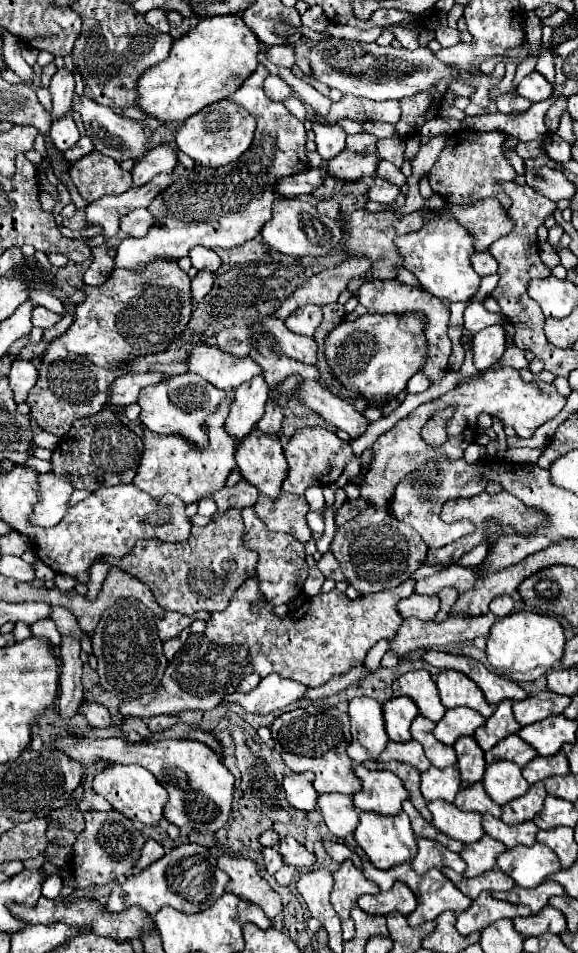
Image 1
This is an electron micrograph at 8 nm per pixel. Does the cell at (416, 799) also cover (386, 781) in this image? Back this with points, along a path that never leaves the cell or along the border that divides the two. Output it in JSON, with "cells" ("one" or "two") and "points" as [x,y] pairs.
{"cells":"two","points":[[364,765],[368,770],[380,771],[386,769],[394,772],[404,783],[409,799]]}

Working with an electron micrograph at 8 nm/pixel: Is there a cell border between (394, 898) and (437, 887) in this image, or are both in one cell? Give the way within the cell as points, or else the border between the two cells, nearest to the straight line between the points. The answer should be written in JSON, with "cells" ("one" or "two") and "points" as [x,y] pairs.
{"cells":"two","points":[[381,892],[388,892],[396,882],[406,884],[417,898],[416,909],[407,917]]}

